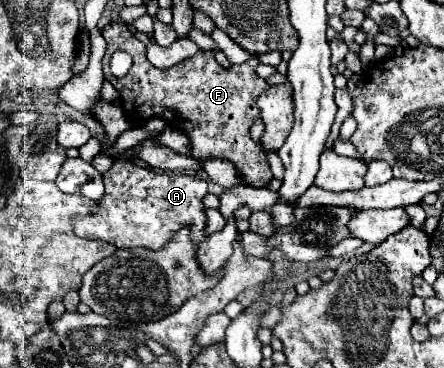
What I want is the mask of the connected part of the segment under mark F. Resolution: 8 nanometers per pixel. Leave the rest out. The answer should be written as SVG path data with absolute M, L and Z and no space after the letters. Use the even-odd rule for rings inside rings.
M124 23L106 25L102 29L102 37L108 45L102 59L104 77L116 87L132 127L160 117L168 127L182 129L190 137L192 155L196 159L228 159L252 187L264 187L272 179L262 147L250 137L250 125L258 117L256 99L270 87L254 71L258 65L256 57L242 65L224 69L218 65L212 51L200 49L194 57L188 57L168 69L156 69L146 59L146 45L134 37ZM114 51L126 51L134 59L128 75L120 79L110 75L110 57Z

